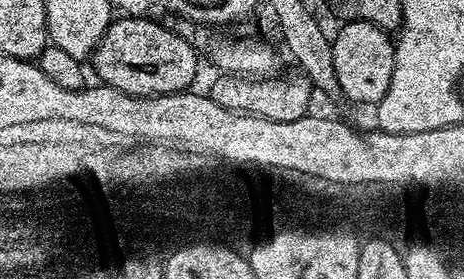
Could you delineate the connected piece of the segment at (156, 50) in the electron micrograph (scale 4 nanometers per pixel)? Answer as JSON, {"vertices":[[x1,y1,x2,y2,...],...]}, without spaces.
{"vertices":[[153,17,114,18,91,56,93,71,104,86,138,97,173,95,194,86,199,62,197,50,174,28,172,31,157,22,161,21]]}

